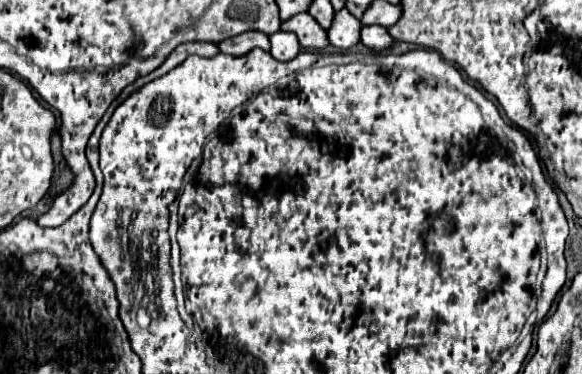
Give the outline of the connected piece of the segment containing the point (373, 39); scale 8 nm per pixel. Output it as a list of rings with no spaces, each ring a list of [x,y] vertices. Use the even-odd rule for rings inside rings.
[[[363,26],[361,28],[361,44],[371,48],[373,52],[381,52],[393,44],[393,38],[383,26]]]

